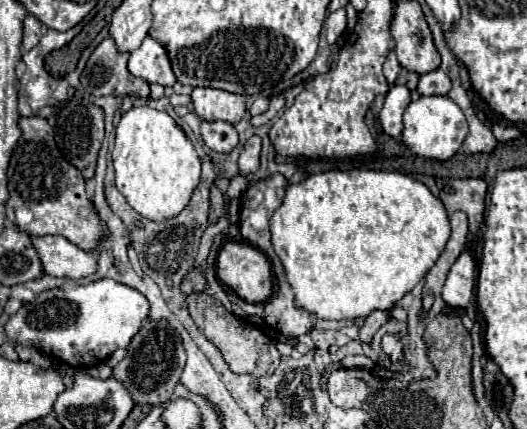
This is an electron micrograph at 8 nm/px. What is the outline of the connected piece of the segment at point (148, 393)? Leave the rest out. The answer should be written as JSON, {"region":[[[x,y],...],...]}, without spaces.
{"region":[[[146,319],[128,345],[128,355],[114,367],[112,377],[120,379],[124,387],[132,393],[136,403],[150,403],[150,405],[162,405],[168,403],[176,383],[180,381],[180,373],[186,363],[186,351],[184,343],[180,339],[180,333],[166,321],[152,321]]]}

